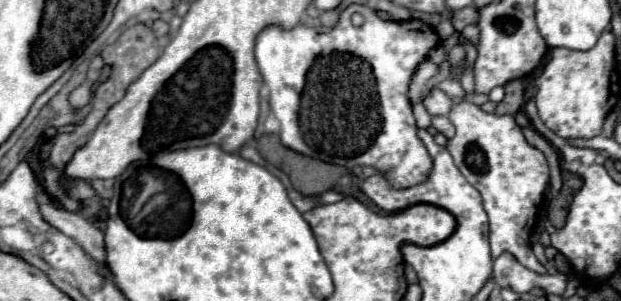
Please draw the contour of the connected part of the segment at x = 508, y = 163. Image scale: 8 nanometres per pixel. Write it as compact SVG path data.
M461 101L447 117L457 129L455 137L449 139L447 151L463 177L481 193L489 215L491 257L497 259L503 251L511 251L521 265L539 273L539 261L533 255L529 237L549 183L545 155L527 143L513 115L485 113L481 107Z

